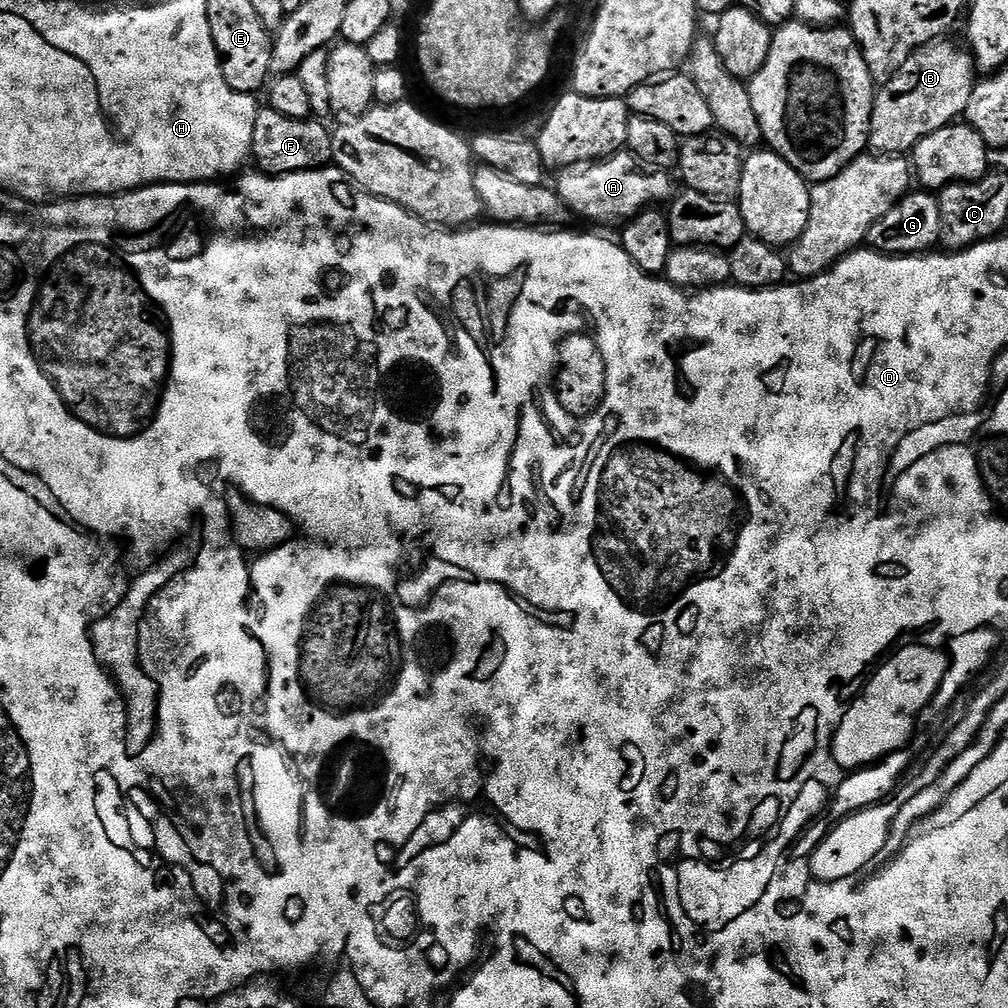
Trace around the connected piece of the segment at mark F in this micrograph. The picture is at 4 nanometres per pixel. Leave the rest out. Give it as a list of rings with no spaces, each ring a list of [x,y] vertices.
[[[270,106],[256,113],[252,156],[261,173],[269,176],[285,176],[291,172],[306,172],[325,167],[332,160],[332,132],[324,129],[316,118],[295,120],[278,114]]]

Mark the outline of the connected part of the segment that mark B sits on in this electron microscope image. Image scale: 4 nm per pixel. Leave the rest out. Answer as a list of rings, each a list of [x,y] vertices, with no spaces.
[[[937,42],[934,44],[927,44],[924,48],[917,48],[916,53],[912,55],[902,67],[893,74],[891,78],[883,81],[879,85],[876,101],[872,107],[872,117],[870,118],[870,134],[868,135],[868,148],[873,153],[881,156],[898,156],[901,154],[911,153],[914,146],[918,146],[918,142],[922,142],[922,138],[926,138],[926,134],[934,134],[934,130],[942,130],[947,124],[955,124],[961,119],[966,110],[966,106],[972,97],[972,89],[974,87],[974,79],[972,80],[972,72],[974,73],[974,61],[963,47],[955,48],[954,45],[948,44],[949,42]]]

